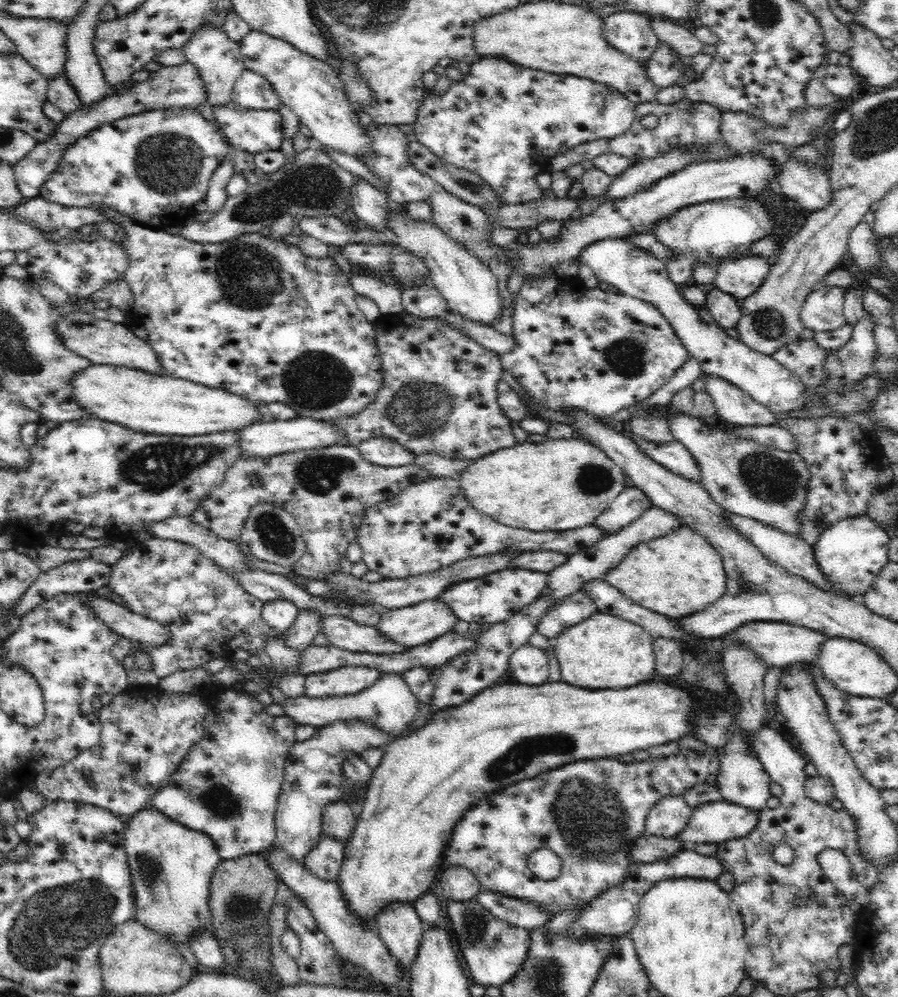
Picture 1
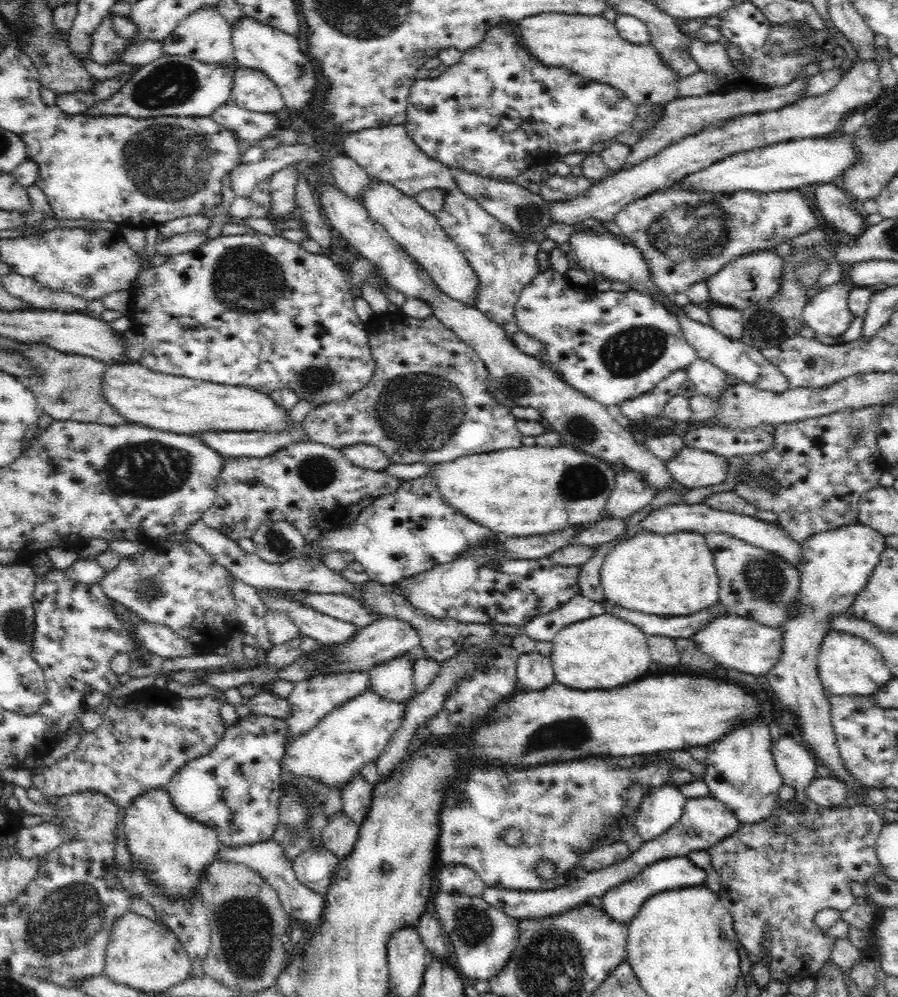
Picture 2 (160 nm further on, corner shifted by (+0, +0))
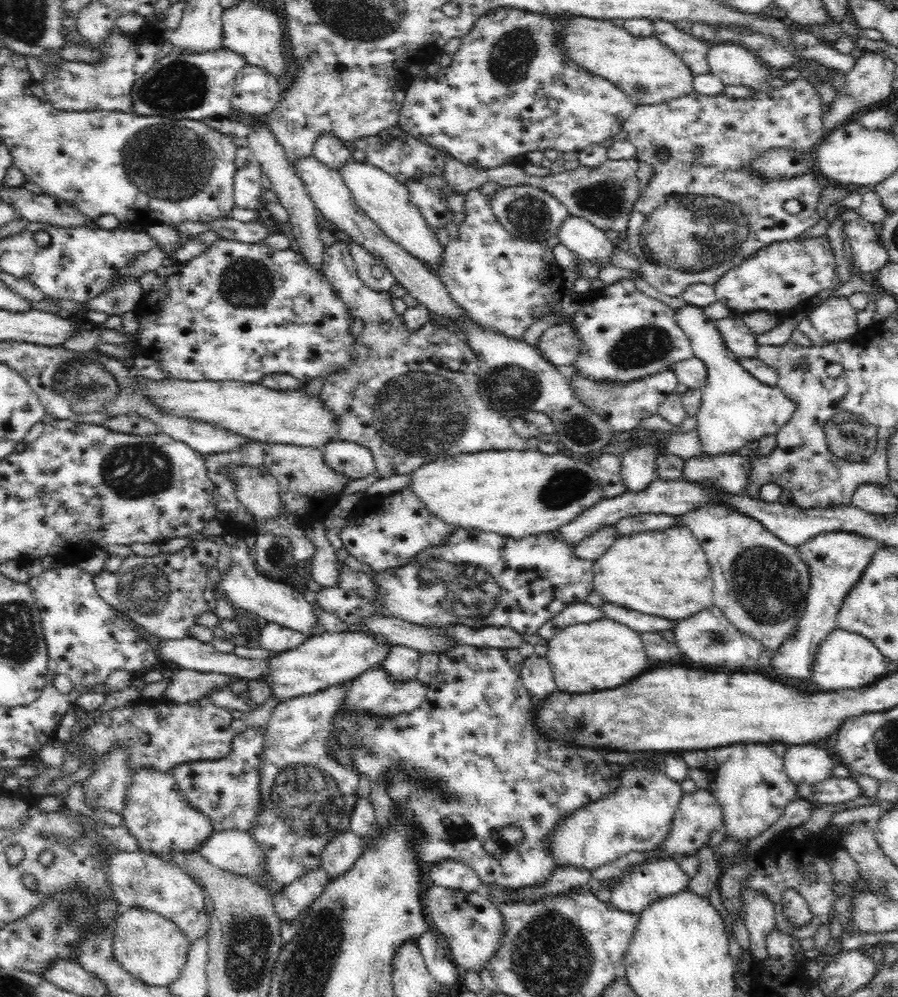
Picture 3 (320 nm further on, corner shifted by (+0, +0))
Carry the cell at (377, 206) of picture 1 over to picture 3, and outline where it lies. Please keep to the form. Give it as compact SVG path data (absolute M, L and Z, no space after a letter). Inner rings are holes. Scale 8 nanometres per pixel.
M323 131L314 140L312 152L322 164L338 171L338 168L344 164L344 160L350 158L352 149L349 144L336 137L334 133Z

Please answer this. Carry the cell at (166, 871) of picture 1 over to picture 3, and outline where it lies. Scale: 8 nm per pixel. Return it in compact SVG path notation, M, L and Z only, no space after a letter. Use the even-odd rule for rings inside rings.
M134 769L128 780L125 805L120 814L123 824L136 837L139 850L145 853L158 855L170 848L195 851L198 844L202 844L213 831L211 820L187 801L170 770Z

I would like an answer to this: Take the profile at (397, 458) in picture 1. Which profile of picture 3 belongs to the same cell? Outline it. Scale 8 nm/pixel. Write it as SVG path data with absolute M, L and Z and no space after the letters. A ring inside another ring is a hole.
M332 440L320 448L325 466L349 480L360 480L374 474L375 465L368 448L348 441Z

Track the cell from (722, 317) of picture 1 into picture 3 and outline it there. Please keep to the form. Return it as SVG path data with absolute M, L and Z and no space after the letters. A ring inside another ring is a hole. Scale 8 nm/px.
M737 315L716 321L716 328L723 336L726 347L736 358L754 358L758 354L759 344L754 334Z

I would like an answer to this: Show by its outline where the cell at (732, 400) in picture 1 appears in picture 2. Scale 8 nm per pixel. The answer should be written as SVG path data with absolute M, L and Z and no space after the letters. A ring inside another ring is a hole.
M697 356L696 360L684 369L686 369L686 378L694 384L695 392L698 394L708 395L713 399L724 387L726 373L707 360Z

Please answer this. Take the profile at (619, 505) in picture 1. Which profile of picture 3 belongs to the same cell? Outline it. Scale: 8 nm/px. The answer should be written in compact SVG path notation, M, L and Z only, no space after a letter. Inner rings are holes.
M640 444L622 454L623 480L629 492L645 490L657 480L656 459L661 453L654 445Z

